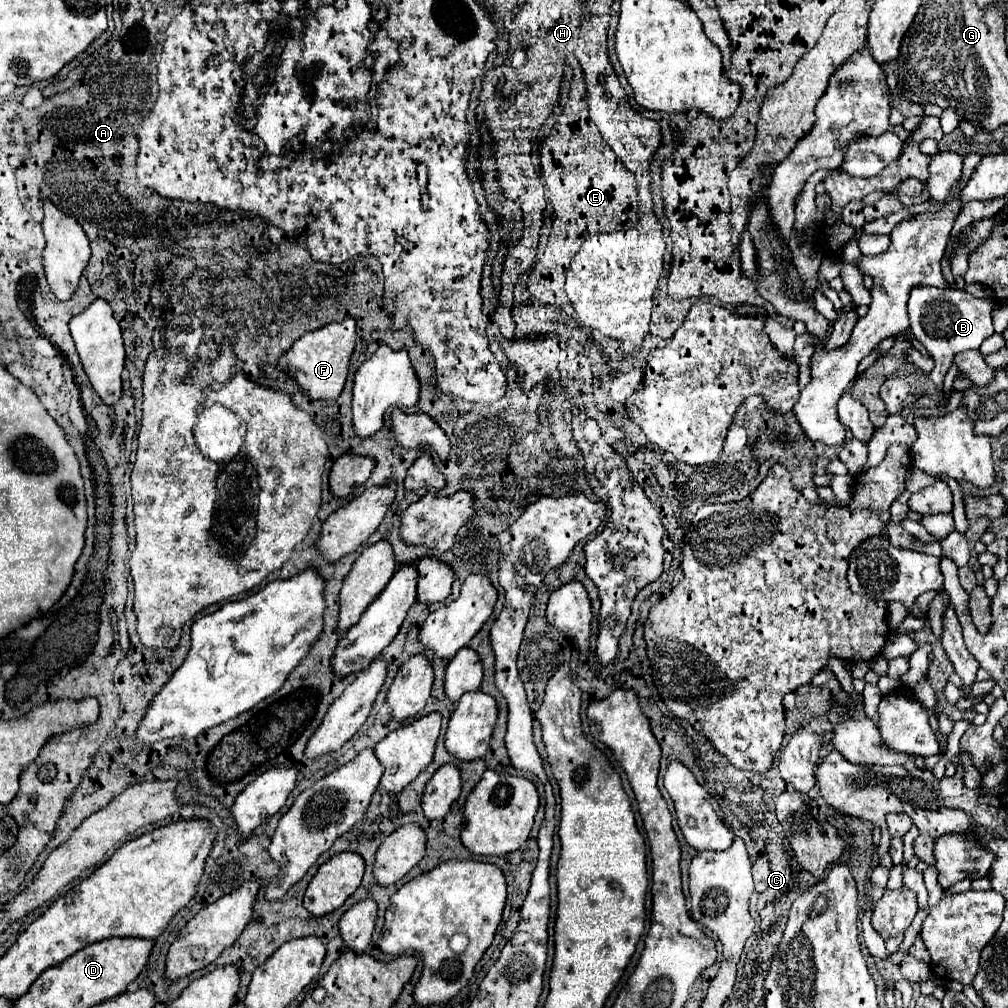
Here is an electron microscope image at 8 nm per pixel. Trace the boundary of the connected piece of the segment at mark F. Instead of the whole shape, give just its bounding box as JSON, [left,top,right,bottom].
[277,318,355,400]

